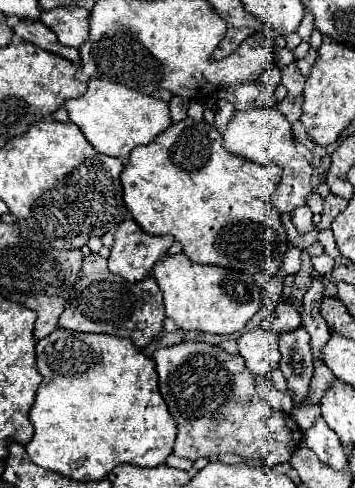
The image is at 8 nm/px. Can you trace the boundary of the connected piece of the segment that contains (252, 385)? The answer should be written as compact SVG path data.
M180 343L174 347L158 349L152 355L156 363L158 373L158 385L164 401L168 403L168 409L172 417L178 423L178 437L174 445L174 455L186 457L186 459L198 459L198 457L210 457L210 455L222 455L222 453L236 453L246 459L268 459L270 465L286 463L294 449L304 439L302 429L292 419L292 429L288 425L288 417L262 401L256 393L256 377L246 369L242 355L230 355L218 345L210 343Z

